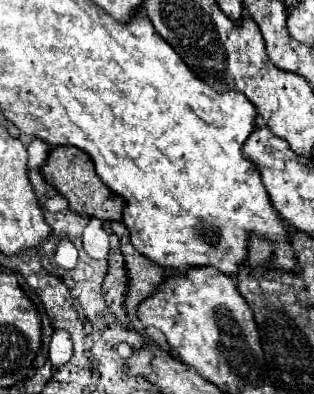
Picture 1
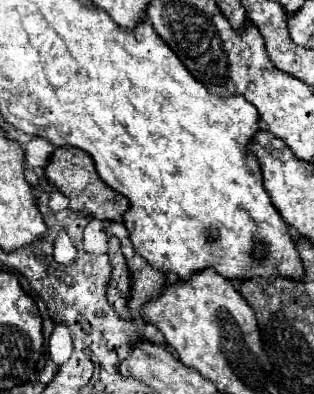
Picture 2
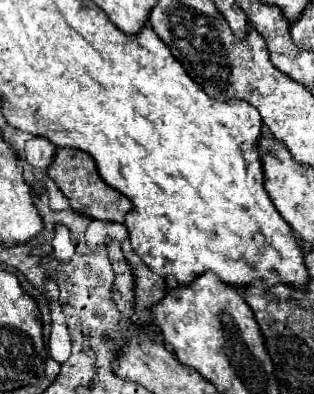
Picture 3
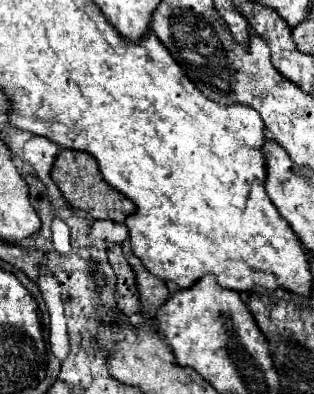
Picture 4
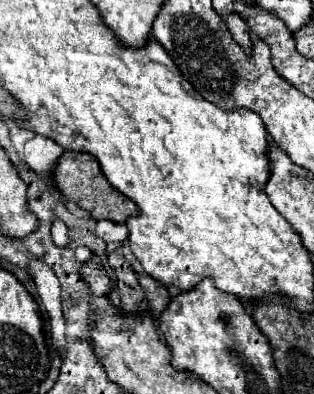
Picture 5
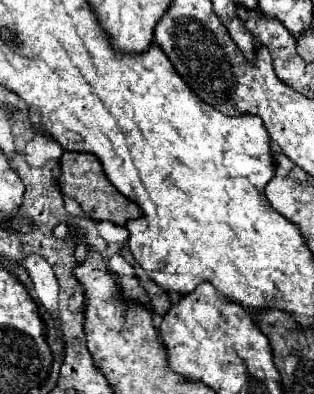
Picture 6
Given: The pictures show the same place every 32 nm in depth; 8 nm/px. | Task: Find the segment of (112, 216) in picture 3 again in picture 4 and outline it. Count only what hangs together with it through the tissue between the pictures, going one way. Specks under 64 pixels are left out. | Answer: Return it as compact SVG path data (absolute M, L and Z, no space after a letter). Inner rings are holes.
M60 150L60 154L56 156L56 162L54 162L52 170L50 170L50 176L58 184L58 188L62 190L62 194L68 200L70 206L76 208L76 210L84 210L94 220L124 222L124 218L128 214L132 214L134 208L136 208L132 204L132 200L128 200L124 194L120 194L118 190L114 190L112 186L108 186L104 182L104 178L100 176L100 170L98 170L96 160L88 152Z

